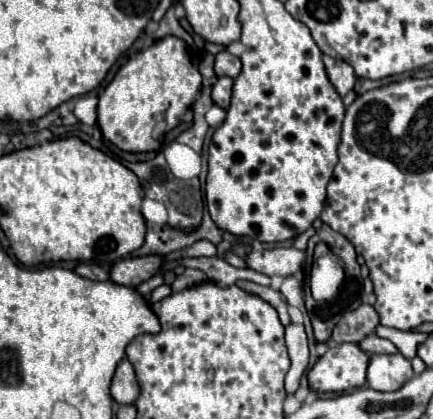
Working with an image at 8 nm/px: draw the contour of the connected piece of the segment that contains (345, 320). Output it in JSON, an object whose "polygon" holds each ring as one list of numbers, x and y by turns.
{"polygon":[[361,305,353,313,345,313,341,317,339,325,333,329,331,339,335,343,343,343,343,341,359,343,361,339,371,335,377,325,379,325,377,311,371,305]]}

